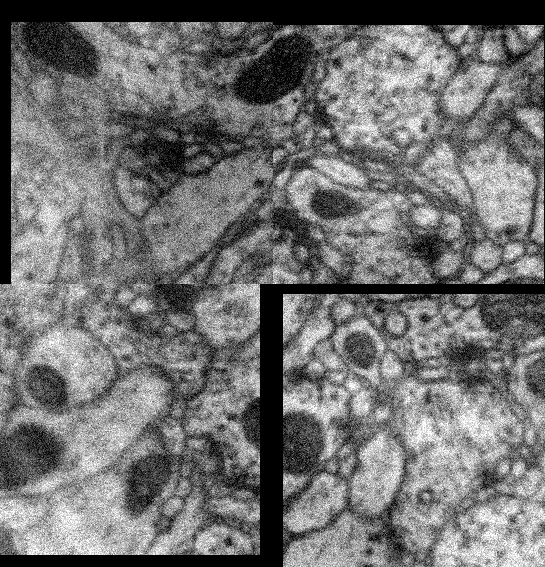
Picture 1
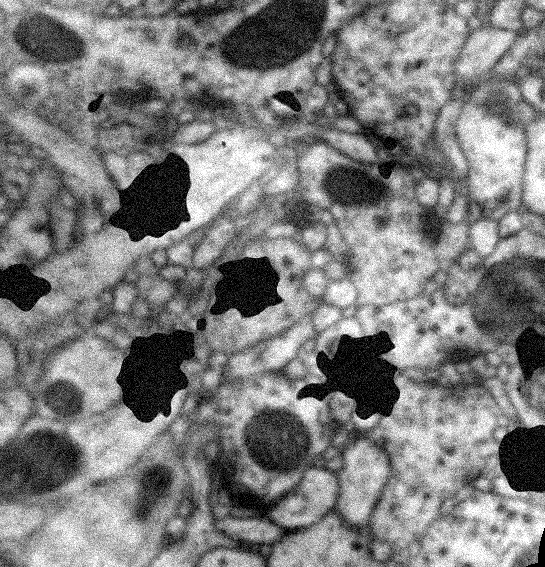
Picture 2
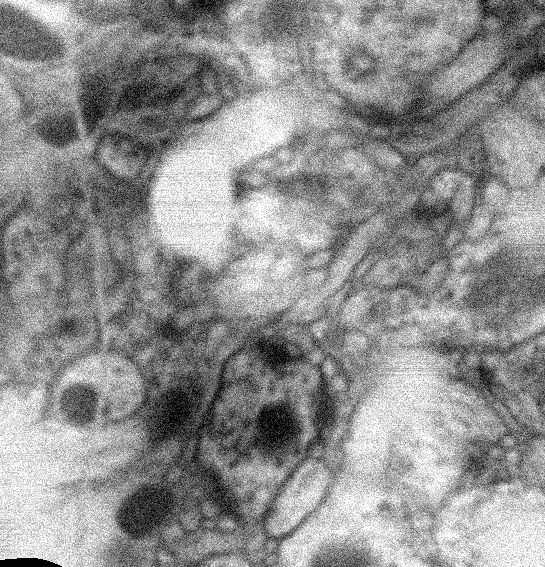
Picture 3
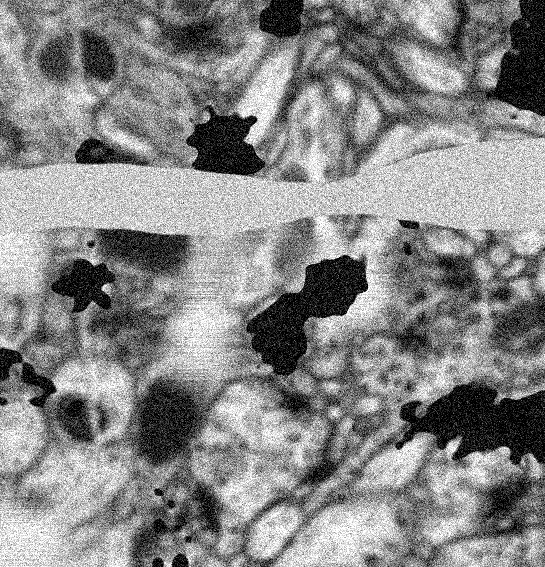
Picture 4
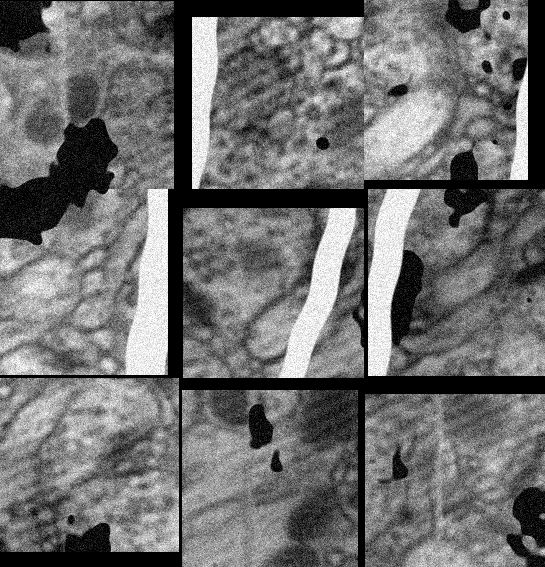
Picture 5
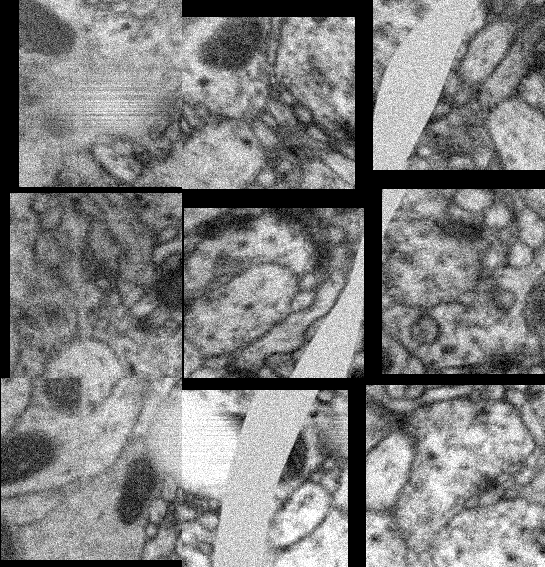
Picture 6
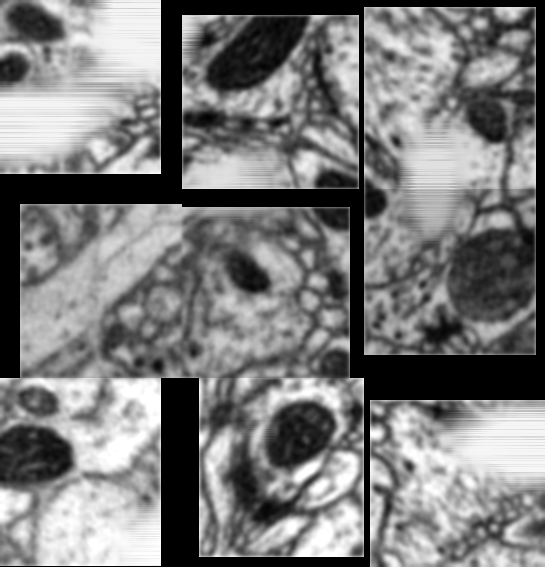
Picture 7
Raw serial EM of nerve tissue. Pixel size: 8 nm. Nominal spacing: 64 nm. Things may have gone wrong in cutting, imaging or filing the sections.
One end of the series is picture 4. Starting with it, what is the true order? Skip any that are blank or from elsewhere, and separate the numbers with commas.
4, 5, 3, 6, 1, 2, 7

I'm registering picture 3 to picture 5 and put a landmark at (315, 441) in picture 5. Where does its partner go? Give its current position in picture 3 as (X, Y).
(155, 442)

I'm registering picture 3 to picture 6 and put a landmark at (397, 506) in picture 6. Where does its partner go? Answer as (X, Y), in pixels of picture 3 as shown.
(388, 484)

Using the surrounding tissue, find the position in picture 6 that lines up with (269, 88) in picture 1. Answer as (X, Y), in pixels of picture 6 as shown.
(225, 58)

